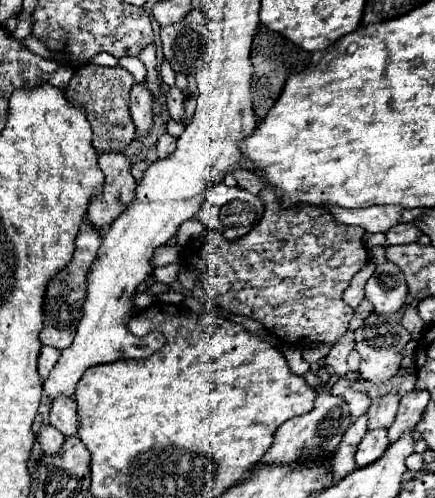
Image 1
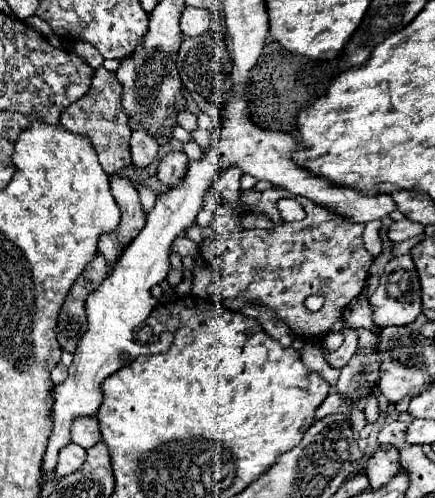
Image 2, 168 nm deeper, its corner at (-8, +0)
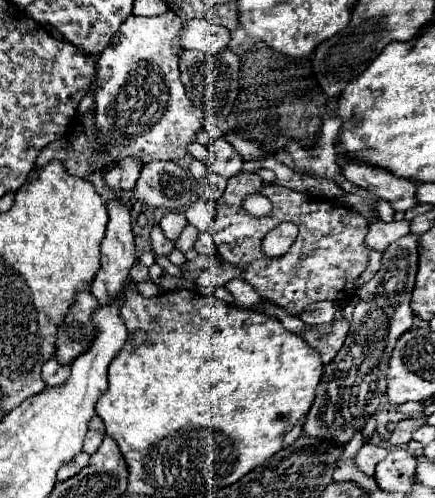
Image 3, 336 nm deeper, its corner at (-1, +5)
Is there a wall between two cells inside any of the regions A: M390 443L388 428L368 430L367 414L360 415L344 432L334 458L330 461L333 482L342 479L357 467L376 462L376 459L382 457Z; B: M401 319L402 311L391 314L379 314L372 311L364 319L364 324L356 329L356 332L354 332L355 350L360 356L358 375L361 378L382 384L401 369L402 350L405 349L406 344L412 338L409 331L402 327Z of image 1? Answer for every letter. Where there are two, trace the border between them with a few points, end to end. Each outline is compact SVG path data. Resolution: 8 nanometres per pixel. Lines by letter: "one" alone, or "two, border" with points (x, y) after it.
A: two, border (369, 430), (357, 444), (354, 454), (354, 462), (357, 466)
B: one

